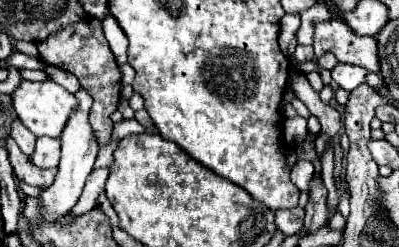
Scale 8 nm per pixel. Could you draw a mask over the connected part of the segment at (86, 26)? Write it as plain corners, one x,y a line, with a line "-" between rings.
86,18
84,22
70,24
66,28
60,28
56,34
50,34
46,40
38,42
38,52
40,60
64,68
66,72
74,74
80,82
80,86
94,98
92,112
90,112
90,124
94,128
94,134
98,138
98,144
104,146
110,142
112,134
112,120
110,114
116,110
116,104
120,100
120,84
122,84
122,74
118,70
116,58
104,38
104,32
100,28
100,20

